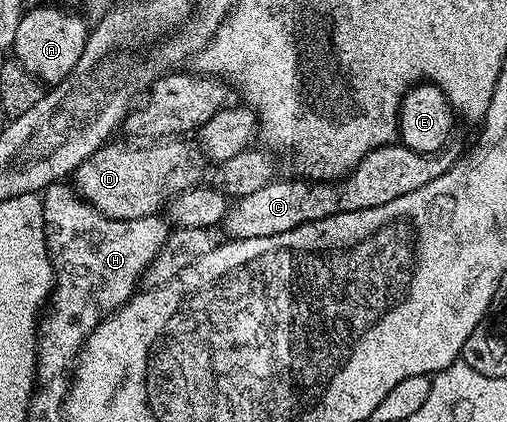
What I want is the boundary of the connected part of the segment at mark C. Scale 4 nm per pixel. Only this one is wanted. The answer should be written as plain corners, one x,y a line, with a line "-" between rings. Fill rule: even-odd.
457,140
447,142
444,149
439,150
437,154
412,152
401,144
378,146
372,152
368,152
364,160
360,160
360,164
356,164
356,168
341,180
333,182
275,180
264,184
264,188
259,188
257,192
233,199
226,207
226,215
222,217
220,226
225,237
230,240
259,238
276,236
280,232
292,232
292,228
324,220
333,214
376,208
380,204
388,204
388,200
396,200
396,196
404,196
404,192
416,192
416,188
432,184
436,176
444,176
448,168
455,166
463,153
464,146

